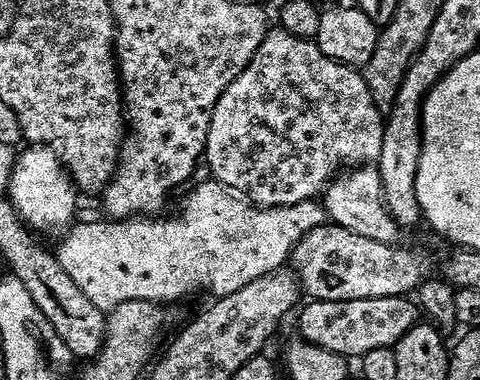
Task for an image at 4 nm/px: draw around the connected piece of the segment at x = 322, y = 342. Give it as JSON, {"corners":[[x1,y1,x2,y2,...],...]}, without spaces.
{"corners":[[403,295,355,301,315,299,306,304,305,308,300,308,300,338,346,357,360,357,371,349,393,347,401,340,403,333,407,333,407,329,411,329,419,319,418,304,412,298]]}

